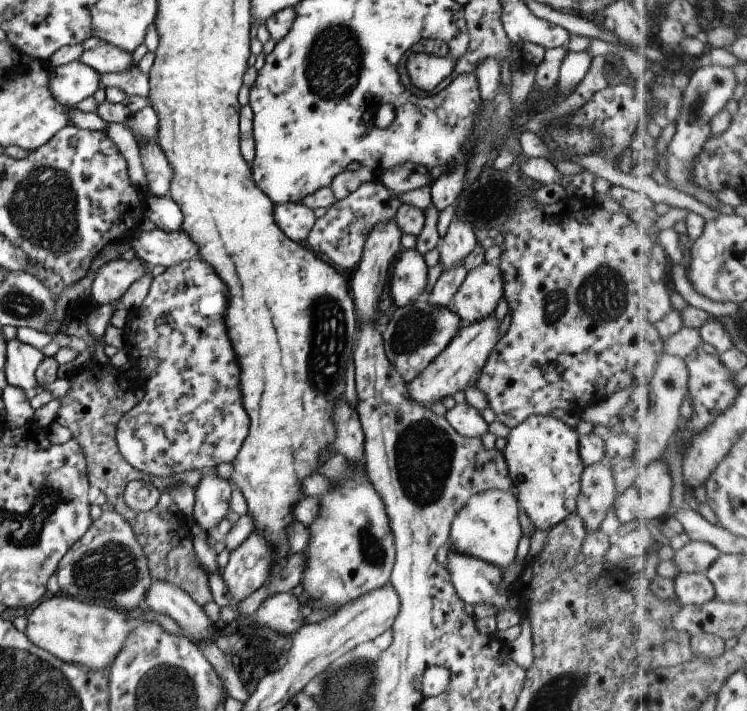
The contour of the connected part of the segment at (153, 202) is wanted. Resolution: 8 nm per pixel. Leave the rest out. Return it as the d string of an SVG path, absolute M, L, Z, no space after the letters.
M147 194L144 216L155 225L156 229L164 232L179 231L183 223L181 210L168 196L155 197Z

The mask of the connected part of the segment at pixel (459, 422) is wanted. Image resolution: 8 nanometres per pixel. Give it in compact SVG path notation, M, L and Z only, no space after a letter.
M466 403L455 404L453 408L446 410L443 417L463 437L479 437L488 430L488 424L481 418L480 412Z

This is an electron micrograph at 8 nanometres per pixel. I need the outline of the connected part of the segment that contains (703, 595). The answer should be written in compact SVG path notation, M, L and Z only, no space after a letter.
M681 573L675 578L676 596L685 605L703 605L717 598L713 582L705 573Z

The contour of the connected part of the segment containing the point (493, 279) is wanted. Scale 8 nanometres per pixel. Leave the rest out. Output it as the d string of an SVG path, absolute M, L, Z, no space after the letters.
M483 262L466 272L466 278L453 296L453 312L461 321L469 323L490 316L502 298L502 287L501 272L497 265Z

